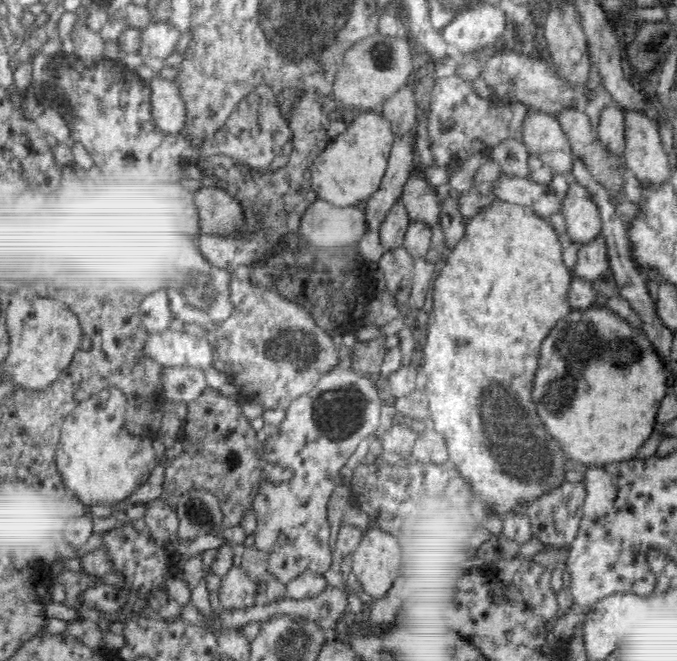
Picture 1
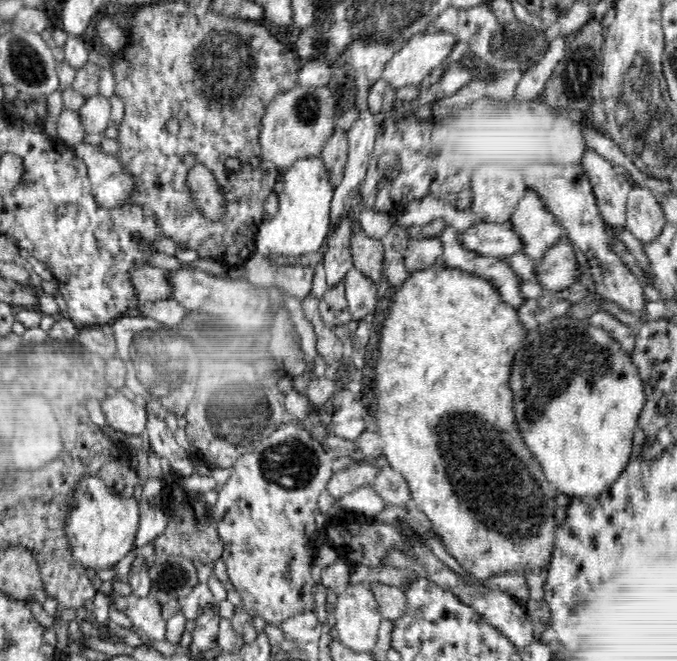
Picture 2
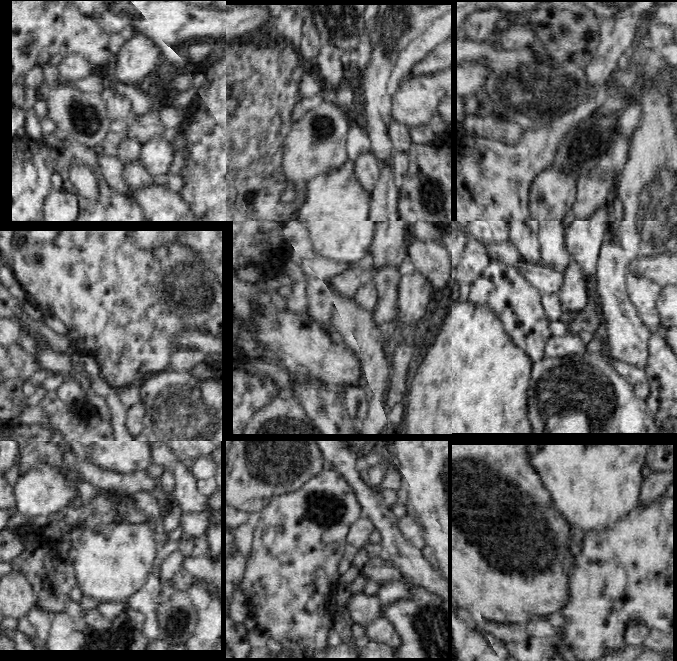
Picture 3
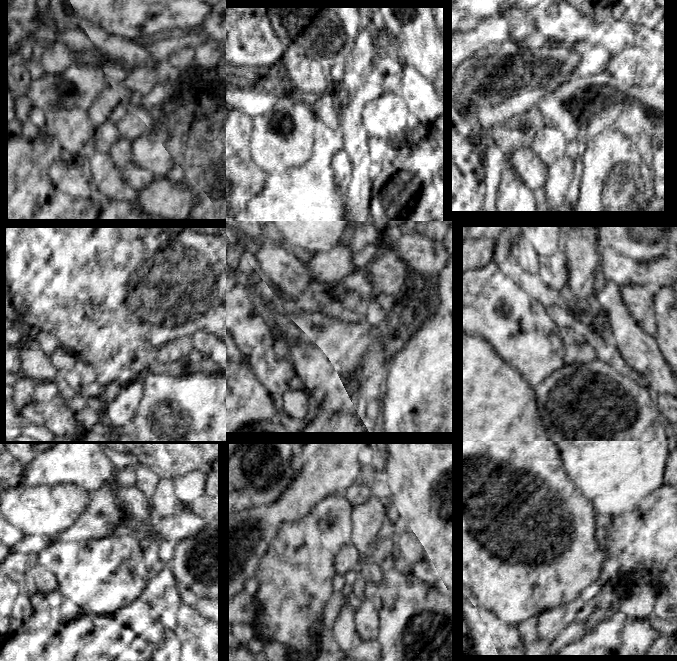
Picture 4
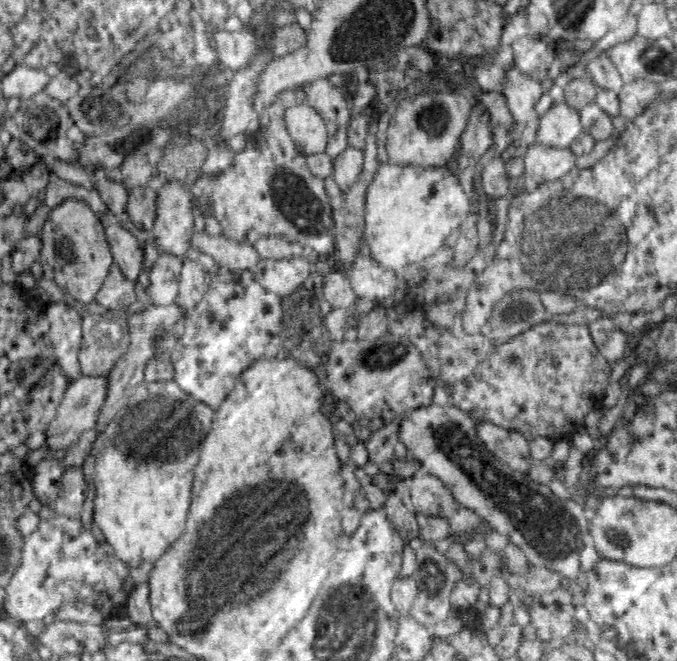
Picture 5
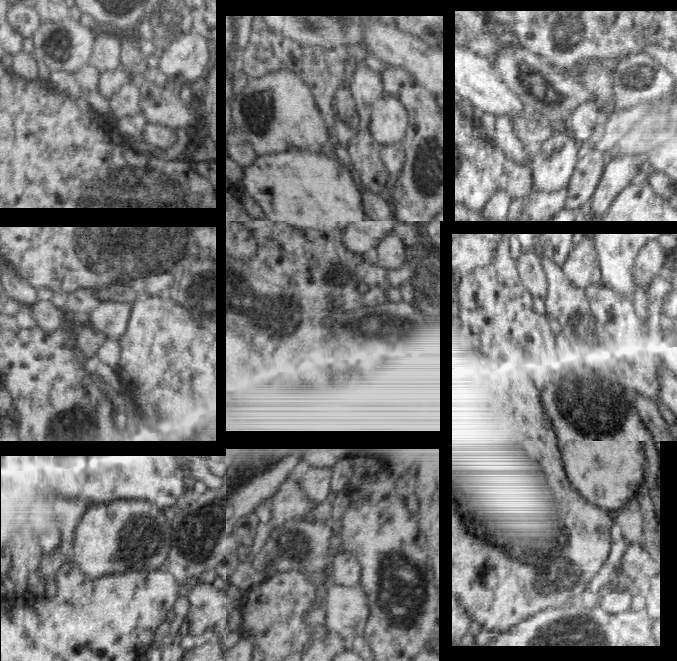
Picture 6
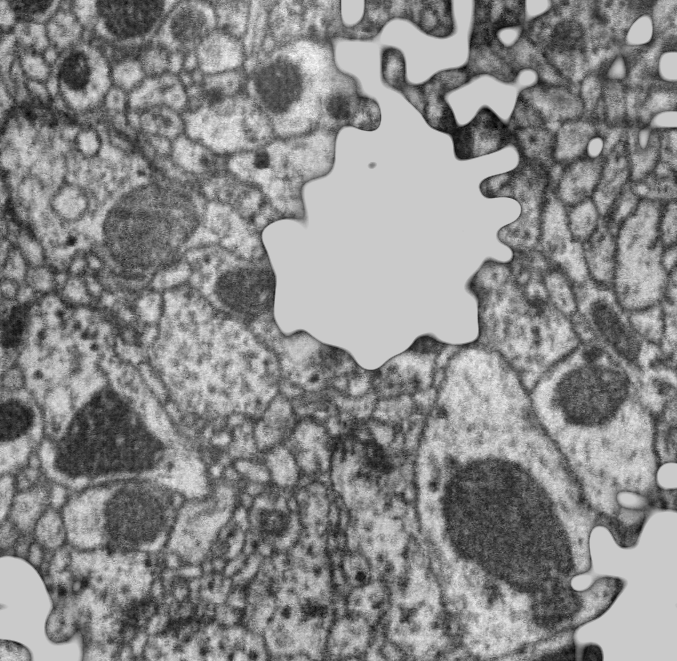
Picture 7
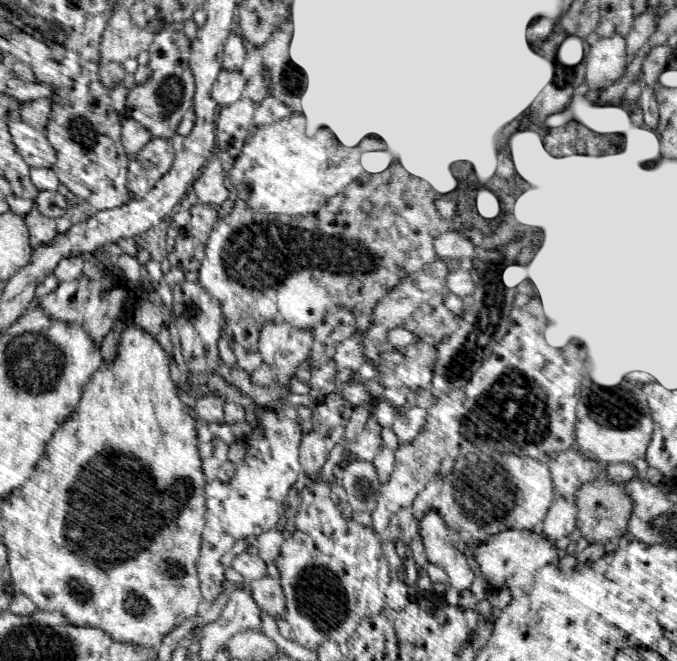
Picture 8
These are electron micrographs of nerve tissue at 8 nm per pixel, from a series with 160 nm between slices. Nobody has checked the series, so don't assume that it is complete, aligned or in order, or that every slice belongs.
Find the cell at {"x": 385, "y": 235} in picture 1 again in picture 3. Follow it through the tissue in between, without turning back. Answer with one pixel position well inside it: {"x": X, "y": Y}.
{"x": 389, "y": 249}

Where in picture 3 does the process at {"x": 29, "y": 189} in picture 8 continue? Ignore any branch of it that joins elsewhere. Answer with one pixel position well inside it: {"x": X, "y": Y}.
{"x": 552, "y": 193}

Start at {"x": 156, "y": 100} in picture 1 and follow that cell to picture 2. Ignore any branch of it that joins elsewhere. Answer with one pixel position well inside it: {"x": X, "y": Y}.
{"x": 110, "y": 185}

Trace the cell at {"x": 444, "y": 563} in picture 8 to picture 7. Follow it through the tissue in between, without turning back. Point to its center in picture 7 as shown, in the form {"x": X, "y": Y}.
{"x": 198, "y": 523}

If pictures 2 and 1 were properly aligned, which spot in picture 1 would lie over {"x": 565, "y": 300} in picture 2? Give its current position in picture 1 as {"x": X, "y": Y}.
{"x": 606, "y": 279}

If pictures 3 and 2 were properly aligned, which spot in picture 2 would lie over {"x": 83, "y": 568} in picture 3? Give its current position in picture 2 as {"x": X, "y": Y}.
{"x": 86, "y": 533}

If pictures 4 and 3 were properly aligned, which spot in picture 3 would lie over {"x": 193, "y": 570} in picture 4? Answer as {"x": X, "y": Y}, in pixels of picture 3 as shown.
{"x": 209, "y": 548}

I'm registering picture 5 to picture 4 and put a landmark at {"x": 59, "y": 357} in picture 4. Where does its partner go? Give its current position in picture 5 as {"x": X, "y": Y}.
{"x": 675, "y": 289}

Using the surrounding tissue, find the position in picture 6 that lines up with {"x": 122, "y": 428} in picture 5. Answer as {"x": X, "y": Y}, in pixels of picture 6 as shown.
{"x": 619, "y": 398}

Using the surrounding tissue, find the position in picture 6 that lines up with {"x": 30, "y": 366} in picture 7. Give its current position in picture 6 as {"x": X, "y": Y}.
{"x": 6, "y": 365}

